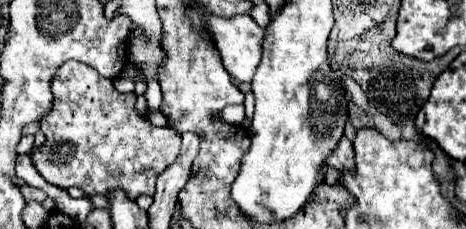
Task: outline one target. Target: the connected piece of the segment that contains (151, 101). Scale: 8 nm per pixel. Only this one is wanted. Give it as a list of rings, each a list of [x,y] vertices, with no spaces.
[[[146,78],[146,84],[148,84],[148,90],[146,90],[146,100],[148,100],[148,106],[152,110],[158,110],[160,108],[160,102],[162,102],[162,94],[160,94],[160,88],[158,88],[158,80],[156,78]]]

